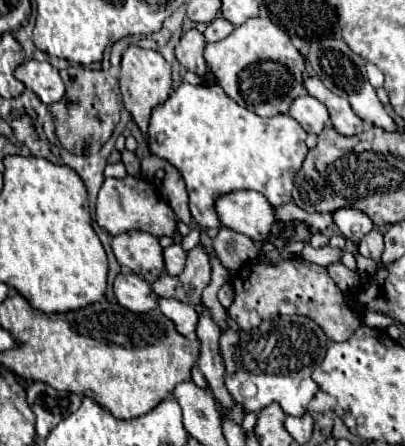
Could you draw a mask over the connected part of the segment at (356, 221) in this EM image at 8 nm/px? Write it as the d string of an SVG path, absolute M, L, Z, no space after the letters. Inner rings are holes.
M349 207L337 209L333 213L333 221L335 221L337 229L343 233L343 237L347 237L347 239L351 239L355 243L375 227L373 221L363 211L349 209Z

